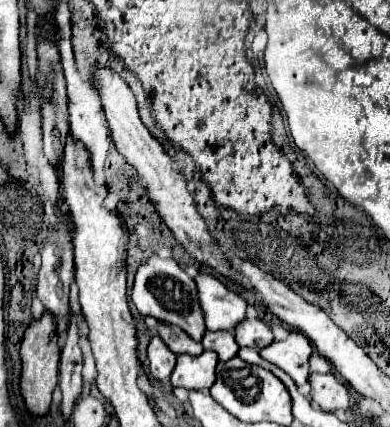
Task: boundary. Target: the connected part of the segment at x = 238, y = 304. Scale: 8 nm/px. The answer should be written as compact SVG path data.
M199 271L195 275L195 283L203 319L209 331L231 331L245 319L245 299L239 293L229 291L225 283L213 277L213 273Z

